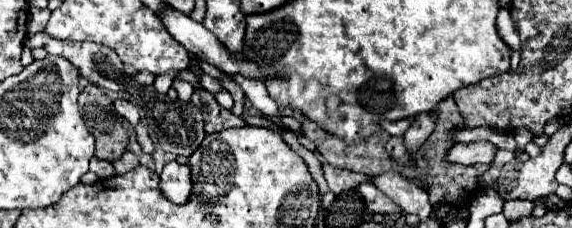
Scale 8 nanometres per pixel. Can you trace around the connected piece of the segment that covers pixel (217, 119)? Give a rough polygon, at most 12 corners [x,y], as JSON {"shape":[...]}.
{"shape":[[194,88],[206,134],[246,126],[246,120],[222,108],[214,94]]}

